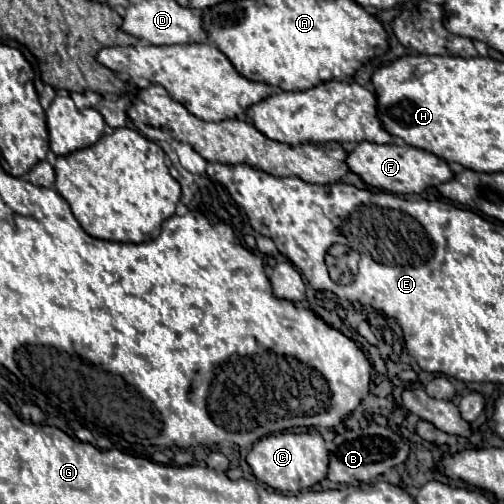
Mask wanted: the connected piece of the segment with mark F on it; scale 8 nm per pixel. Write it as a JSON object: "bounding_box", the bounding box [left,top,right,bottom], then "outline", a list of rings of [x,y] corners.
{"bounding_box":[347,143,453,195],"outline":[[[359,143],[357,149],[353,149],[347,157],[347,165],[353,173],[357,173],[367,185],[373,185],[383,191],[391,191],[397,195],[409,195],[409,193],[421,193],[427,187],[439,187],[447,183],[447,179],[453,179],[453,171],[449,163],[429,151],[411,147],[411,145],[377,145],[377,143]]]}

